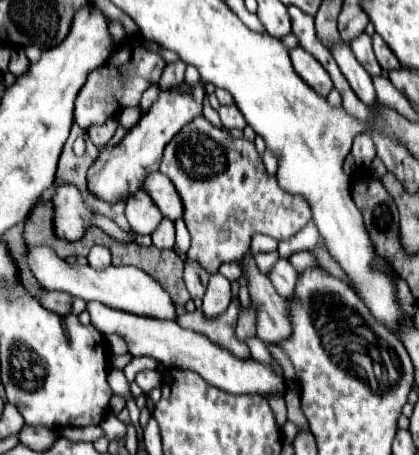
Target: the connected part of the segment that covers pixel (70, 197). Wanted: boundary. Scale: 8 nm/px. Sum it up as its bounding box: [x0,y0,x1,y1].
[51,185,135,243]

